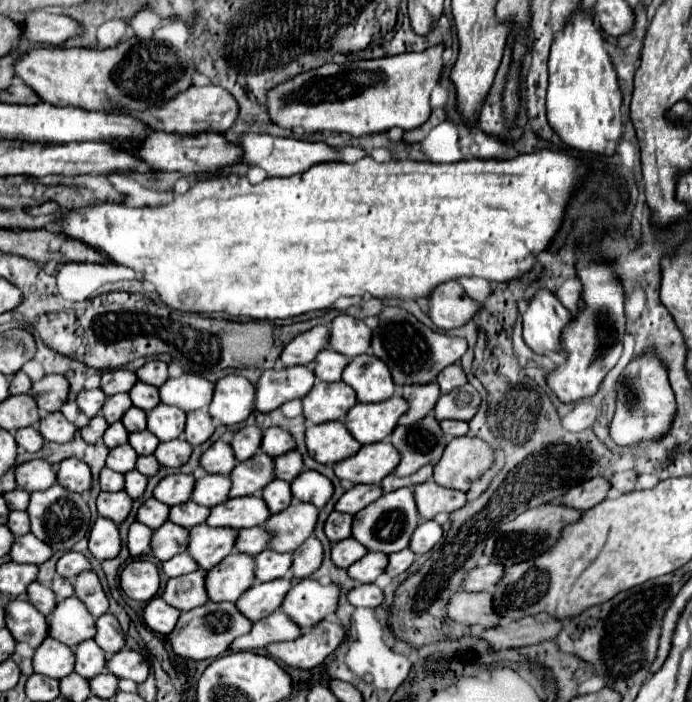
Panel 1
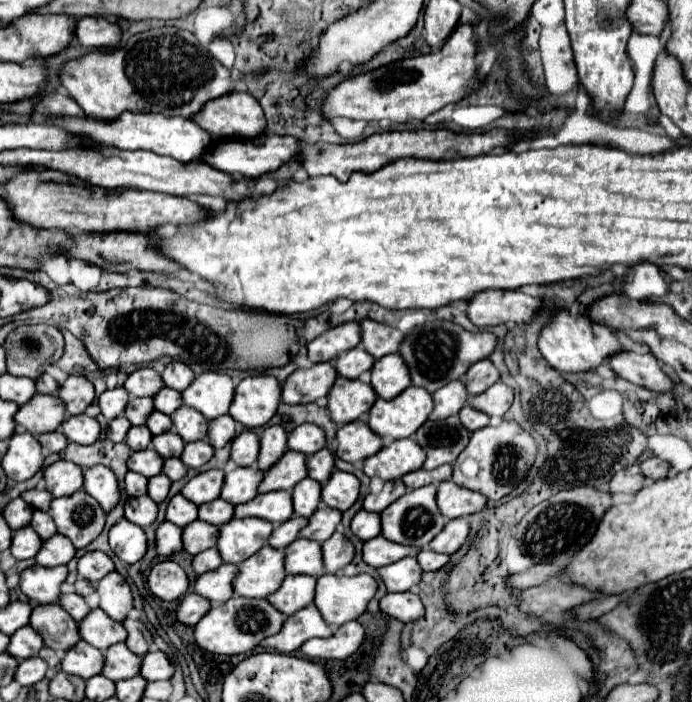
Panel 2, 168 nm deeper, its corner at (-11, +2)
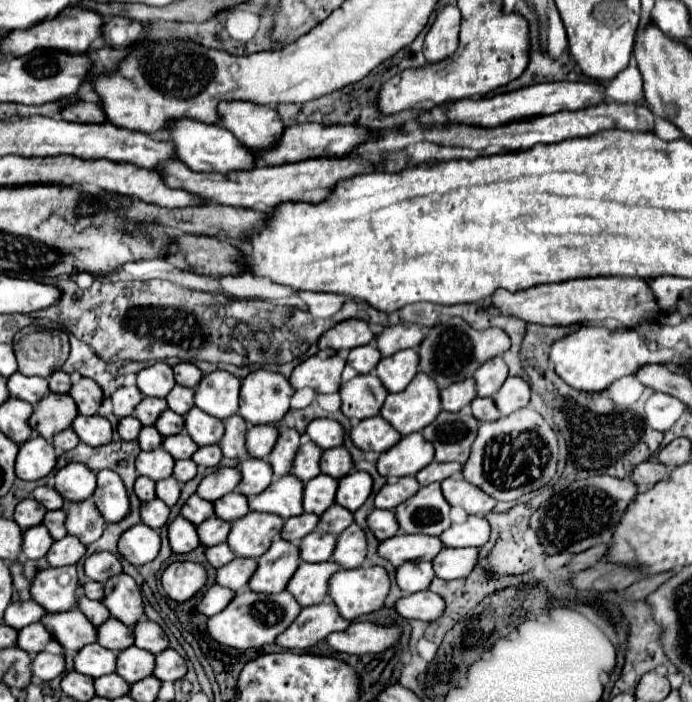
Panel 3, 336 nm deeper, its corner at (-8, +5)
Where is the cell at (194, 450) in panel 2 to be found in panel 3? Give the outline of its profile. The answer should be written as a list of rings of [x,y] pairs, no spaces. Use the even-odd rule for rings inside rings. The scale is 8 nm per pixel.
[[[212,444],[212,446],[202,446],[202,448],[198,448],[198,452],[192,456],[192,460],[194,460],[198,466],[208,466],[208,468],[212,468],[212,466],[218,466],[218,464],[220,464],[220,460],[222,460],[222,450],[220,450],[220,446],[216,446],[216,444]]]

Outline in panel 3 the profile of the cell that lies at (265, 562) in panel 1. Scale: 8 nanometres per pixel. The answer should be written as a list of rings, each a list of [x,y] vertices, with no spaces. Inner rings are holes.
[[[312,532],[300,542],[300,558],[304,562],[326,562],[332,558],[336,548],[336,536],[328,532]]]

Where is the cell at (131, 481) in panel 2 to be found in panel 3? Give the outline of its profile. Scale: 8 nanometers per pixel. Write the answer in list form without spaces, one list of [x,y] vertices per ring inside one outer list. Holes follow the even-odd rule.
[[[140,476],[140,478],[136,480],[134,492],[138,494],[138,498],[140,498],[142,502],[150,502],[152,498],[156,498],[156,482],[152,482],[150,478]]]

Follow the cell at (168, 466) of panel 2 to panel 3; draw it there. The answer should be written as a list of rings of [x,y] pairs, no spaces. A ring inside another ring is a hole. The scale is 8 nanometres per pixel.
[[[178,460],[178,462],[176,462],[174,476],[178,478],[180,484],[186,484],[186,482],[192,480],[196,474],[198,474],[198,466],[196,466],[196,462],[192,462],[192,460]]]

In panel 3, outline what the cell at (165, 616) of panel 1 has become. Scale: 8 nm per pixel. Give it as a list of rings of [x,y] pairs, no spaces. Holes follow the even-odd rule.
[[[214,584],[212,588],[208,588],[208,590],[204,592],[204,596],[202,596],[200,604],[198,604],[198,610],[200,610],[202,614],[206,614],[206,616],[214,616],[214,614],[218,614],[220,610],[224,610],[224,608],[232,602],[234,596],[236,596],[234,590]]]

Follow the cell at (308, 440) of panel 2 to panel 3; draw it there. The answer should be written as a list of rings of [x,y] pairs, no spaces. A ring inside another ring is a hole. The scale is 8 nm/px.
[[[316,418],[308,424],[306,436],[312,438],[322,450],[330,450],[336,446],[342,446],[344,442],[344,428],[340,422],[330,418]]]

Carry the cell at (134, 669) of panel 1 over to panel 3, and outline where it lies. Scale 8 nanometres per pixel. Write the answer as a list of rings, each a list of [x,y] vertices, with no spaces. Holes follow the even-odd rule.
[[[168,648],[156,656],[156,670],[154,670],[156,678],[176,682],[176,680],[182,680],[186,676],[186,672],[188,672],[186,660],[176,650]]]

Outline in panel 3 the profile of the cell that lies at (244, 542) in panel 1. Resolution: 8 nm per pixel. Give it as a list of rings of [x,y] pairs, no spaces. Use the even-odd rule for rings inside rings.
[[[300,514],[300,516],[288,518],[280,536],[288,542],[292,542],[292,540],[300,542],[306,534],[310,534],[316,528],[318,522],[320,522],[320,516],[316,516],[316,514]]]

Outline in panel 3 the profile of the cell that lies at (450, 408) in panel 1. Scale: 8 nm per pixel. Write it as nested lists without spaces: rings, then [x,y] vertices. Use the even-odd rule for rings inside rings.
[[[508,376],[504,386],[500,388],[500,392],[494,396],[494,402],[504,416],[528,406],[528,402],[530,402],[528,382],[518,376]]]

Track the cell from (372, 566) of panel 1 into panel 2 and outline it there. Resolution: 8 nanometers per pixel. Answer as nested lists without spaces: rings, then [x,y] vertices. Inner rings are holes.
[[[403,557],[395,563],[377,569],[377,573],[383,579],[387,591],[409,591],[421,579],[421,569],[415,557]]]

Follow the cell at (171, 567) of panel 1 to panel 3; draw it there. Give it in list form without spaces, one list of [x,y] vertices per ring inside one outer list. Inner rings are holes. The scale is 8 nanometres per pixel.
[[[224,542],[224,544],[216,544],[212,548],[206,550],[206,558],[208,562],[214,566],[214,568],[222,568],[226,566],[228,562],[232,562],[236,558],[236,554],[230,550],[230,546]]]

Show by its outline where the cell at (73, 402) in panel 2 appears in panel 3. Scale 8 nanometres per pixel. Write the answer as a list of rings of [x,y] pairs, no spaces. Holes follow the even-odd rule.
[[[82,378],[80,382],[76,382],[70,390],[70,396],[76,400],[76,406],[80,410],[80,414],[84,416],[94,416],[98,414],[98,408],[104,400],[104,392],[102,388],[90,380],[90,378]]]

